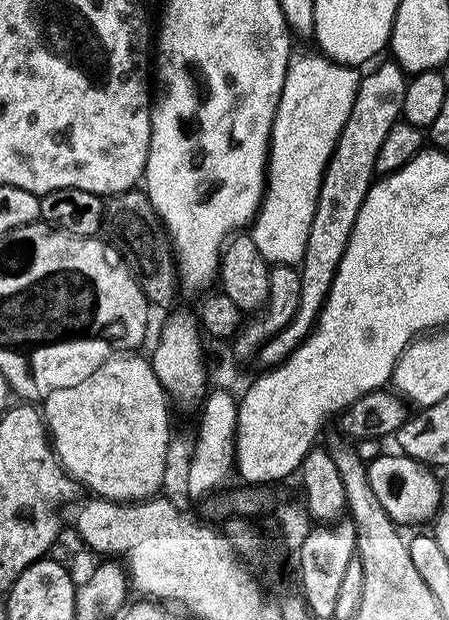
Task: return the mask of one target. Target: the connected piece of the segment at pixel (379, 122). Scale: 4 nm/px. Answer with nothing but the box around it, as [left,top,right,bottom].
[254,62,409,369]

